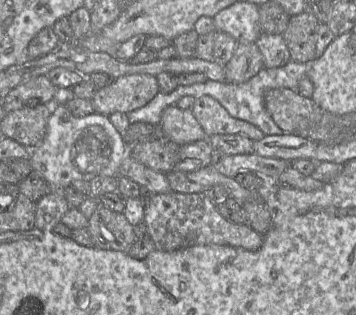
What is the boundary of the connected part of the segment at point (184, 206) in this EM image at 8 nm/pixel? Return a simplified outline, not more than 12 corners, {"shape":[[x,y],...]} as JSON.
{"shape":[[204,193],[148,195],[143,223],[158,251],[263,236],[226,220]]}

